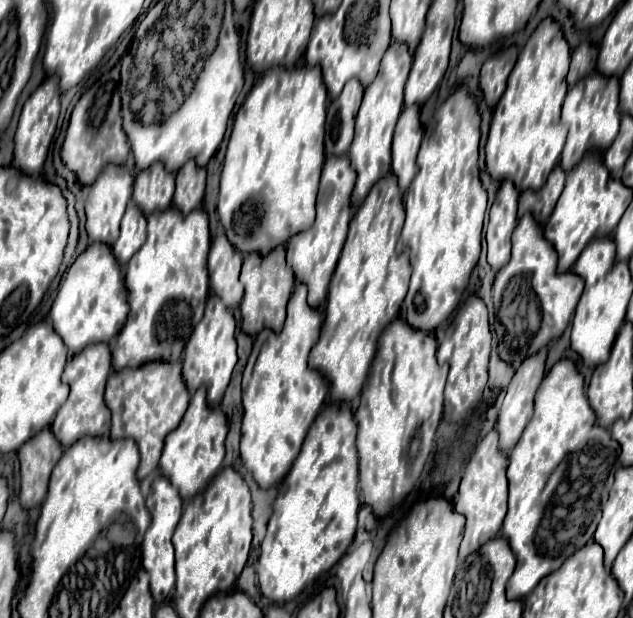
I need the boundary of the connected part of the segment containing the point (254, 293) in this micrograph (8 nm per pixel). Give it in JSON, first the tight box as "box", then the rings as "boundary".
{"box":[241,248,295,338],"boundary":[[[275,248],[269,256],[261,256],[257,252],[245,256],[241,282],[245,286],[245,296],[241,302],[241,330],[251,338],[255,338],[265,328],[273,332],[281,332],[285,322],[287,302],[295,286],[293,272],[285,262],[285,248]]]}

